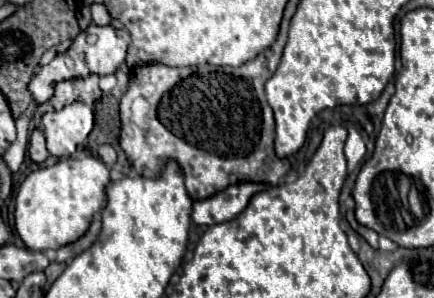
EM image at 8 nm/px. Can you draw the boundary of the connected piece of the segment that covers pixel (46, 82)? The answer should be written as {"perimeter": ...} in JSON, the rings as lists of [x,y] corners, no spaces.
{"perimeter":[[[90,25],[86,31],[82,31],[82,33],[72,41],[72,45],[66,49],[64,55],[54,57],[48,65],[40,67],[40,71],[32,77],[32,81],[28,83],[28,91],[30,91],[32,99],[34,99],[34,103],[36,103],[36,105],[46,103],[46,101],[52,97],[54,85],[56,85],[60,79],[84,77],[84,75],[90,75],[90,73],[96,73],[96,75],[110,75],[110,73],[114,73],[114,71],[126,61],[128,43],[130,43],[130,33],[128,33],[128,31],[114,29],[112,25],[106,25],[106,27]]]}

